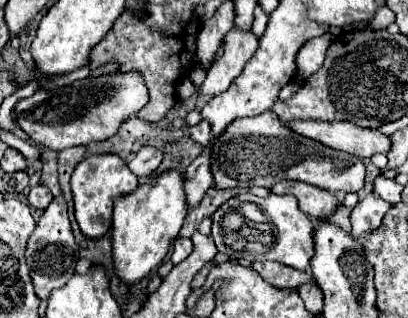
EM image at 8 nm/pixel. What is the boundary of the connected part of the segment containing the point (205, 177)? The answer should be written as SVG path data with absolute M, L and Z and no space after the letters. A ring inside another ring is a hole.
M204 148L204 152L184 170L184 192L190 210L200 204L212 182L214 180L210 172L210 148Z

